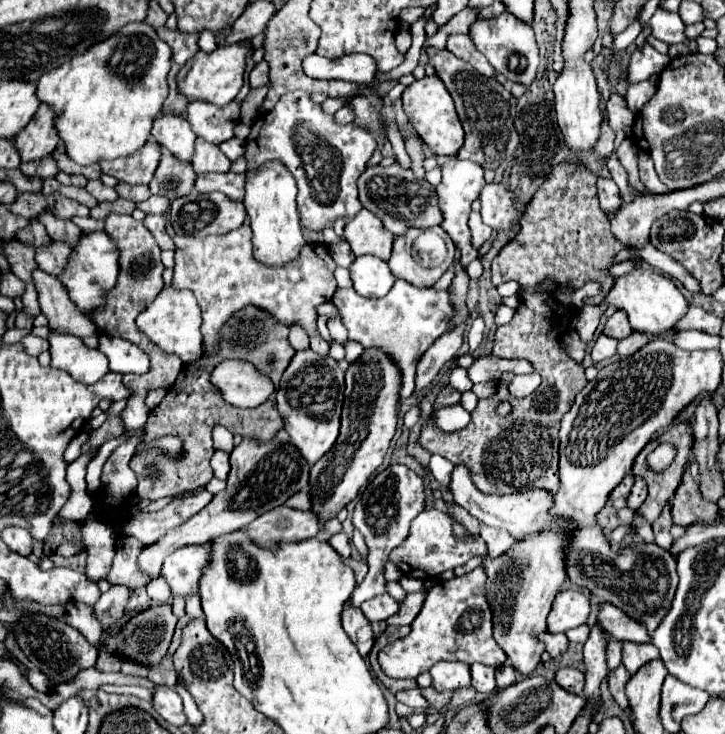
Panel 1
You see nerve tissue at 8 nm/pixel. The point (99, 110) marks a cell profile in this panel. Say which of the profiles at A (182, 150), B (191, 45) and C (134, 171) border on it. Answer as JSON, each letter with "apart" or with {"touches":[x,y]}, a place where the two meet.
{"A":{"touches":[152,124]},"B":{"touches":[165,42]},"C":{"touches":[127,155]}}

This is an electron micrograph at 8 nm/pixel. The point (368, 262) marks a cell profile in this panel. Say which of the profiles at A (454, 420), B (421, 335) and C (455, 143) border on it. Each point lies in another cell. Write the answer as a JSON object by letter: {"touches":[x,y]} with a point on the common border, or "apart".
{"A":"apart","B":{"touches":[373,297]},"C":"apart"}

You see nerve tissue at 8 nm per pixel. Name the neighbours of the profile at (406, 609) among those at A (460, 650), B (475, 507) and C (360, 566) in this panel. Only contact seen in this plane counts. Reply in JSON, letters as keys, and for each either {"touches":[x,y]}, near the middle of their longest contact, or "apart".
{"A":{"touches":[421,608]},"B":"apart","C":"apart"}

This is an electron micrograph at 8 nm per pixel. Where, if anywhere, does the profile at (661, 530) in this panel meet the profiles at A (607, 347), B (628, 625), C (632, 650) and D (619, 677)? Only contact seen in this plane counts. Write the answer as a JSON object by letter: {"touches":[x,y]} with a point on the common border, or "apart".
{"A":"apart","B":"apart","C":"apart","D":"apart"}

